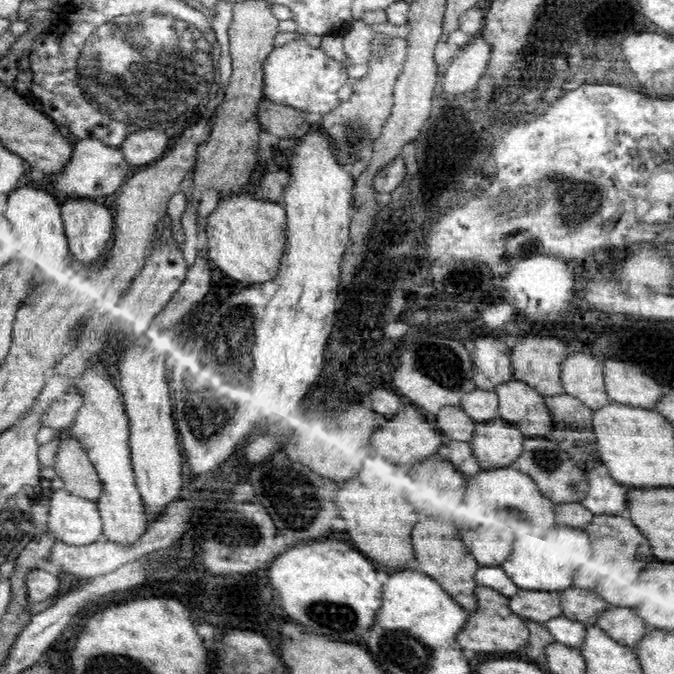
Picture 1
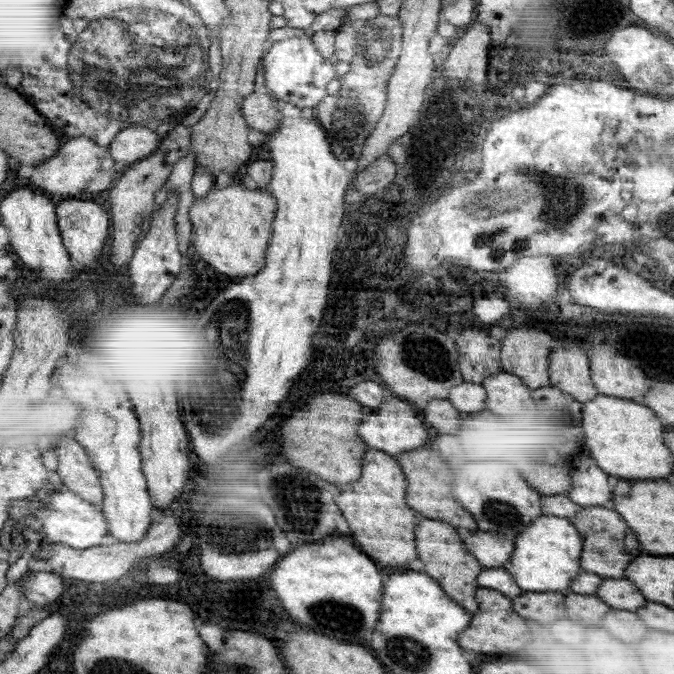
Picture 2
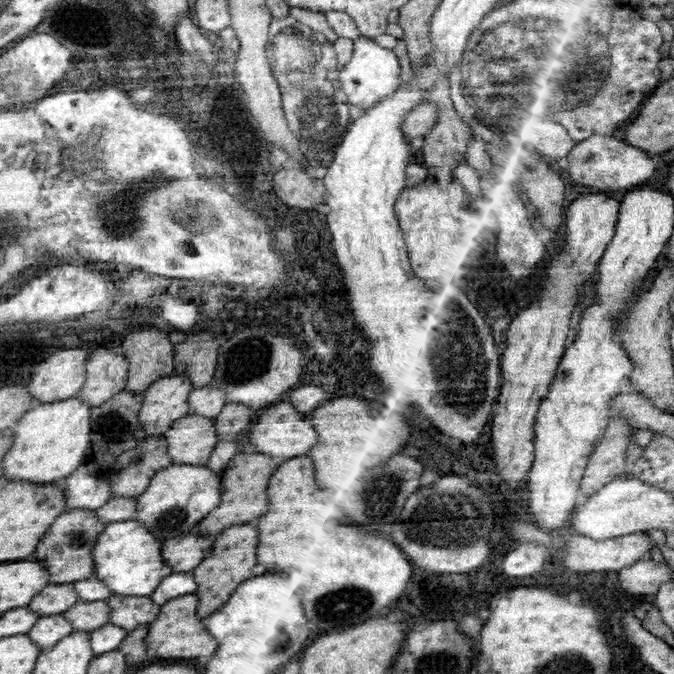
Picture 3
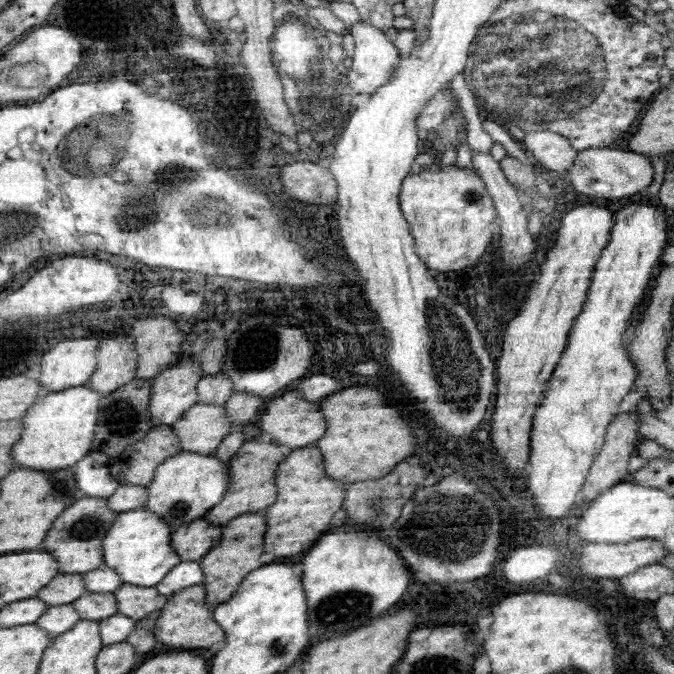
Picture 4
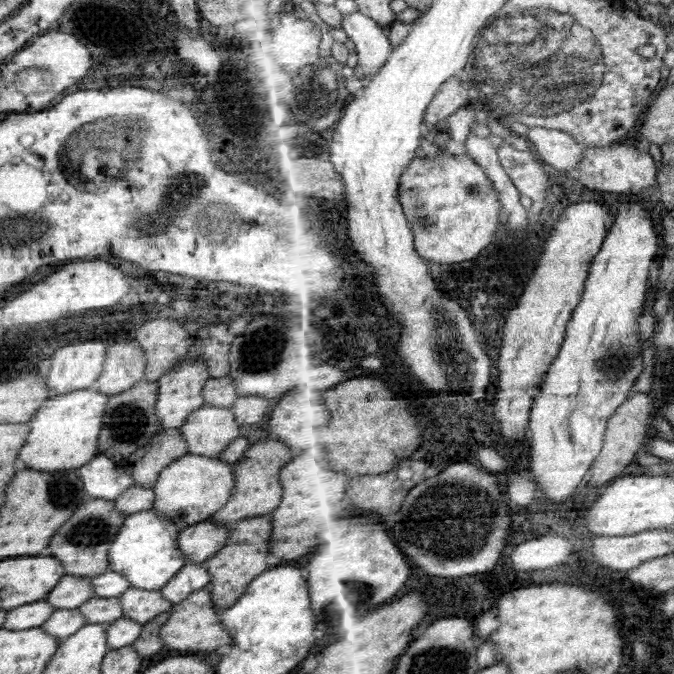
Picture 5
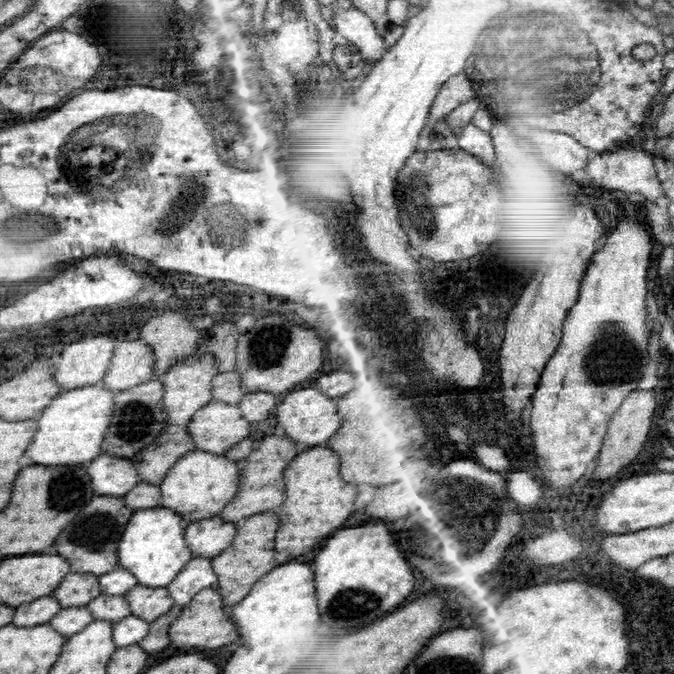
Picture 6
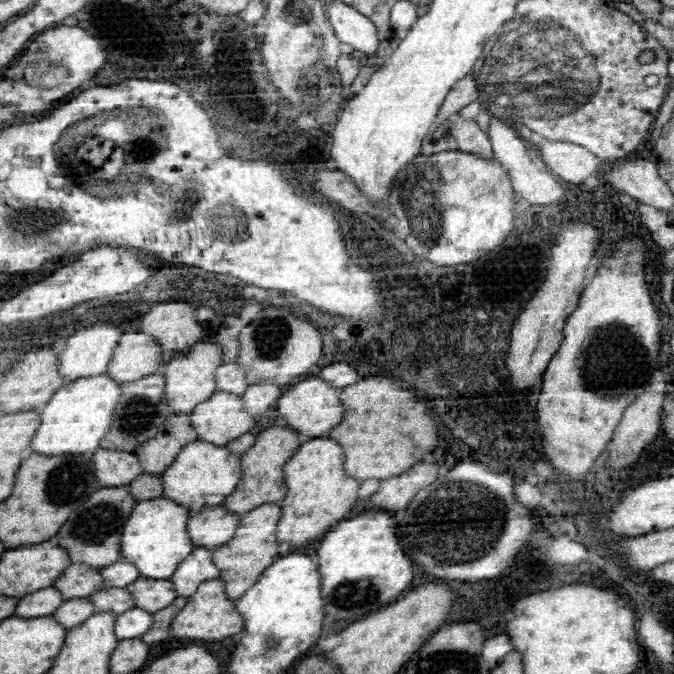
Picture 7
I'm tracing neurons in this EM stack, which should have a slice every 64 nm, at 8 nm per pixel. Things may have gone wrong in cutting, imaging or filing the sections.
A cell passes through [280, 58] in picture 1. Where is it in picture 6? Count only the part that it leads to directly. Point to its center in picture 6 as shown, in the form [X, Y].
[355, 26]

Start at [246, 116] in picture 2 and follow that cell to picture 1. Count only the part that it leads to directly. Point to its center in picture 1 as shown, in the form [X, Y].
[281, 121]

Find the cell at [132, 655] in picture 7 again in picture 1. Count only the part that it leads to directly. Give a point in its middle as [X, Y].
[565, 663]

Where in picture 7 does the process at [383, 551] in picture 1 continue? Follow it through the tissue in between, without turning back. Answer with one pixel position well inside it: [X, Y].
[321, 495]

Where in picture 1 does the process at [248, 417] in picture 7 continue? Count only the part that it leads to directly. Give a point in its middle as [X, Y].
[495, 444]

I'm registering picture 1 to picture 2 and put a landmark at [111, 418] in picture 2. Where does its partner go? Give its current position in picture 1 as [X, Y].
[103, 414]

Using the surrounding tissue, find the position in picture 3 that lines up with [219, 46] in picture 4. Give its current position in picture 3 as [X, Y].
[215, 54]

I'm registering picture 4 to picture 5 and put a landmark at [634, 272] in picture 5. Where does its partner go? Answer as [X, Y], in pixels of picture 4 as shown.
[635, 278]

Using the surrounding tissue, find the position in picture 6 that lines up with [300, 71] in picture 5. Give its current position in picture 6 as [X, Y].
[298, 71]

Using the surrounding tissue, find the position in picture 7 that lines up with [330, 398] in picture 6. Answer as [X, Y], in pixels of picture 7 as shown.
[327, 392]

